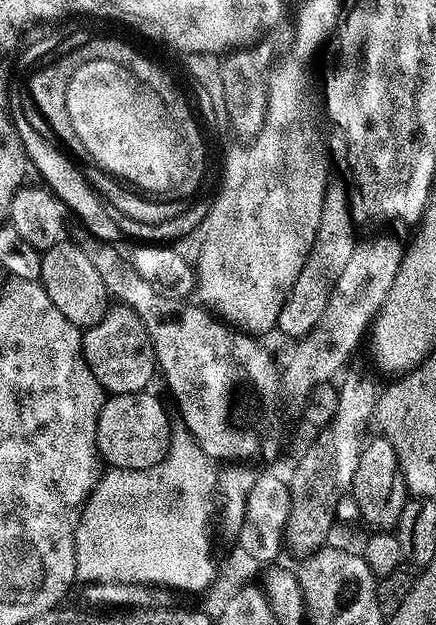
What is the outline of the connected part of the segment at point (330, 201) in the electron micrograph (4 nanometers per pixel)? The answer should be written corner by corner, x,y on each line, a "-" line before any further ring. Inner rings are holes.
332,184
324,191
316,239
306,256
306,264
302,264
302,272
298,272
298,280
294,280
281,311
278,312
276,330
292,338
291,340
305,338
316,327
318,320
322,320
322,312
326,312
326,304
334,292
334,284
338,284
338,276
342,276
346,264
350,264
350,256
358,247
352,232
354,219
350,211
350,194
341,186

